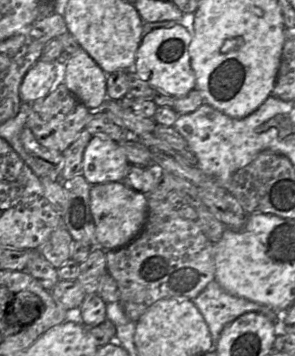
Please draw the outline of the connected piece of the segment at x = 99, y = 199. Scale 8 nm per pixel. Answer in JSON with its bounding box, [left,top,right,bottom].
[90,182,148,251]

